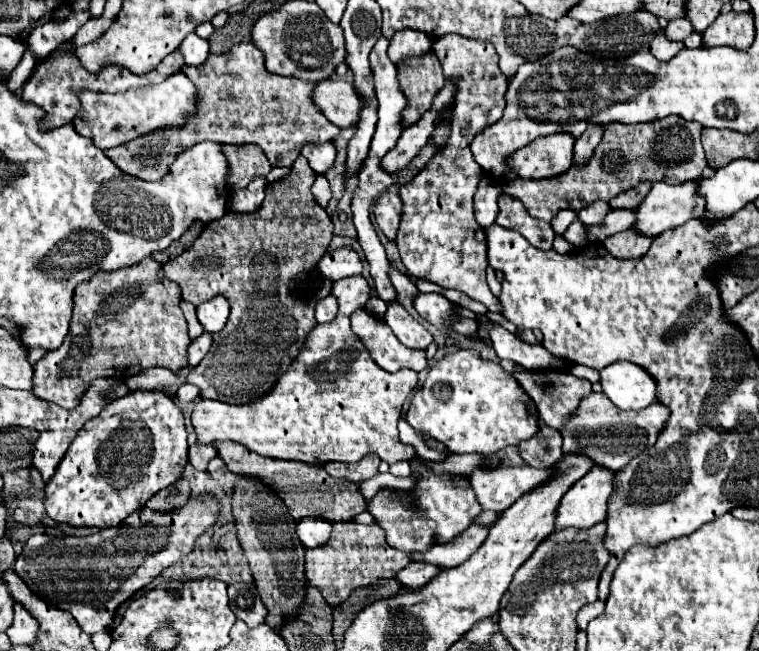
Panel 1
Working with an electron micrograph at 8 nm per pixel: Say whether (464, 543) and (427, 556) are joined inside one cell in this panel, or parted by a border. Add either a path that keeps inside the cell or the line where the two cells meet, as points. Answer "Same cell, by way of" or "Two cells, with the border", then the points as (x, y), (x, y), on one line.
Same cell, by way of (446, 555)

